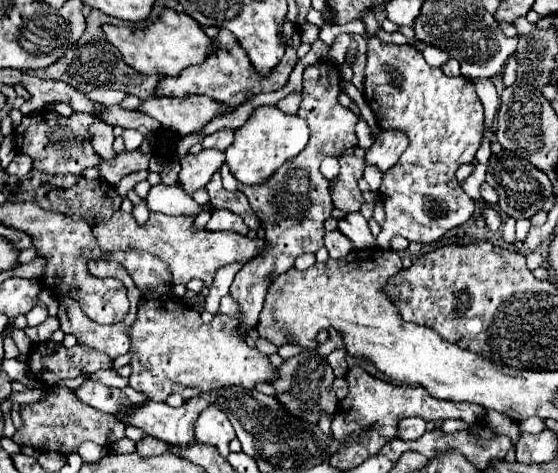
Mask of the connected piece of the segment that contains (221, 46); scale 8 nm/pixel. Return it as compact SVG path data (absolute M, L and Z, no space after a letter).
M287 20L283 24L283 36L285 36L285 56L283 56L281 64L267 78L259 78L253 72L253 66L251 66L245 50L235 40L235 36L229 30L219 30L217 38L213 40L213 52L205 58L205 62L199 64L199 66L189 66L179 76L165 76L161 80L161 84L155 88L153 96L155 98L163 98L163 96L167 96L167 98L187 98L187 96L193 96L193 94L203 94L203 96L209 96L215 102L225 104L227 108L231 106L231 110L233 110L235 106L243 104L247 98L251 98L259 92L279 90L287 84L289 74L297 64L297 46L301 44L299 26Z

